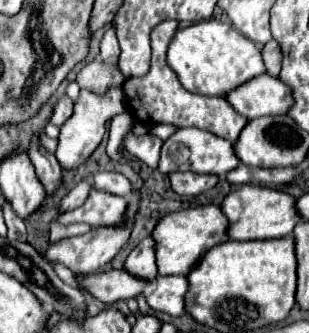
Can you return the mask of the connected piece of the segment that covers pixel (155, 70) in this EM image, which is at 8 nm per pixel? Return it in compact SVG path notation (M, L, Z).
M168 20L158 24L152 34L152 60L150 60L150 70L146 76L142 78L128 78L124 82L124 98L126 98L126 108L130 114L136 114L138 122L144 124L172 124L176 128L200 128L200 130L208 130L216 136L222 136L226 140L236 140L238 134L242 132L242 128L248 124L248 120L244 116L240 116L226 100L222 98L210 98L210 96L200 96L200 94L190 94L188 90L184 90L184 86L178 82L174 70L166 64L166 48L170 44L170 40L174 38L178 30L178 22L176 20Z

